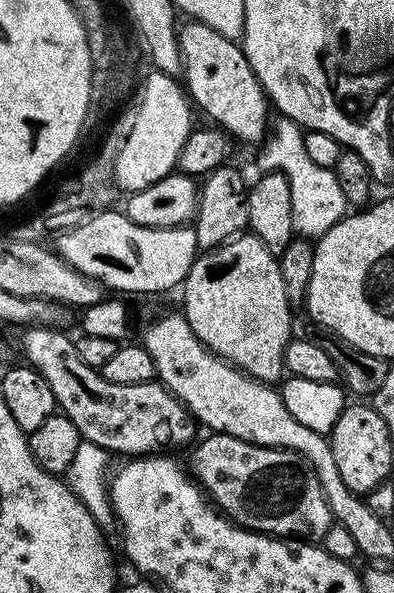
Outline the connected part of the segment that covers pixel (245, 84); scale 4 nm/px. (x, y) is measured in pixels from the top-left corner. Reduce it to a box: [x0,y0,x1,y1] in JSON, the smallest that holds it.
[178,20,269,143]

